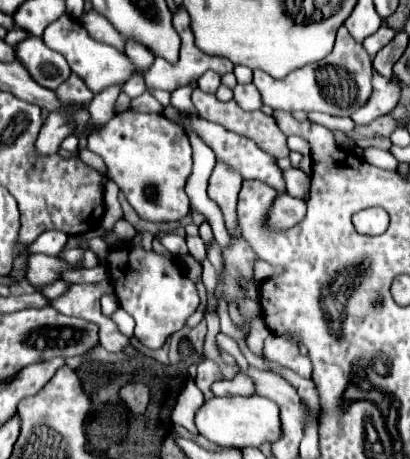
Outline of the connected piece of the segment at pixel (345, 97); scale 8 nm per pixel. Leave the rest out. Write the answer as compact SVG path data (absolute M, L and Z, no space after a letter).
M338 29L336 45L330 55L318 63L310 63L292 71L286 79L272 79L264 71L254 71L254 85L262 95L262 103L272 109L284 111L320 111L328 115L350 115L356 107L362 107L372 93L372 57L364 51L362 43L356 43L348 29Z

